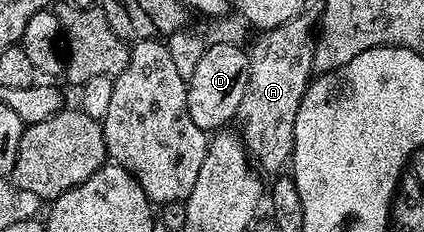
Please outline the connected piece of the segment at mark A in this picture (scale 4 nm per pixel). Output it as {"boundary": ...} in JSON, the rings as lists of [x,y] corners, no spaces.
{"boundary":[[[299,24],[278,26],[258,35],[247,56],[247,91],[239,105],[238,133],[248,155],[260,171],[279,170],[288,165],[295,149],[295,125],[297,108],[307,91],[307,83],[313,77],[313,46],[307,42],[307,34]]]}

